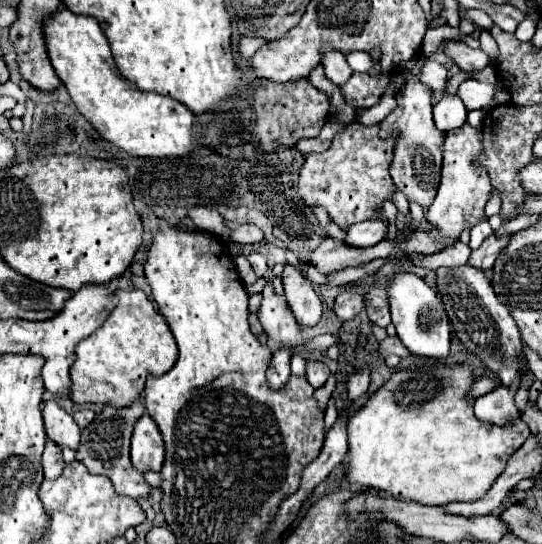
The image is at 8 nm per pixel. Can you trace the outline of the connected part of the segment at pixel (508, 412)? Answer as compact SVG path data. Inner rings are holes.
M515 377L515 381L509 387L501 385L493 393L477 397L475 399L475 415L481 421L497 423L497 425L505 425L505 423L511 423L513 419L517 419L519 409L515 407L513 399L515 399L515 393L519 389L519 383L521 383L521 379Z

